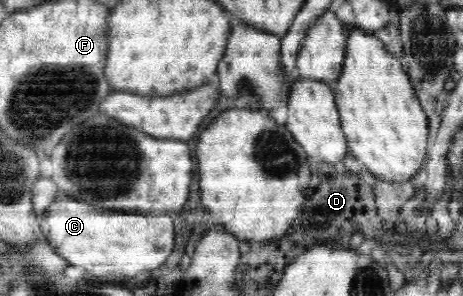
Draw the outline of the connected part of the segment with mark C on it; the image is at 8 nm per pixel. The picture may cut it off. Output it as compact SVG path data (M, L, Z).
M56 198L40 224L54 242L58 254L71 266L86 270L87 278L106 280L115 278L136 278L146 276L162 267L174 248L174 222L166 214L112 212L96 210L76 199Z

